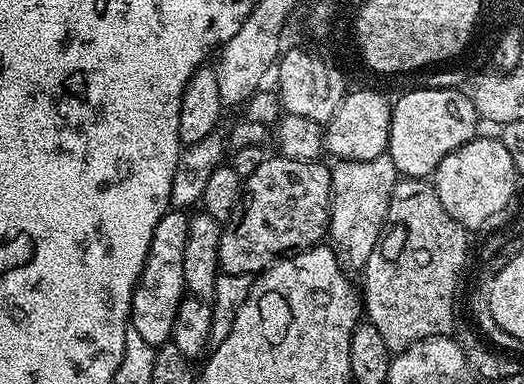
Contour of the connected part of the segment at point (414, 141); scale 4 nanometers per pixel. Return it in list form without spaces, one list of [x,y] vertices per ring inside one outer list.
[[[413,87],[408,93],[403,93],[399,98],[394,98],[391,107],[391,126],[389,127],[389,143],[386,155],[393,159],[393,167],[404,178],[418,177],[427,179],[434,174],[435,168],[457,147],[469,143],[480,132],[481,118],[474,107],[472,98],[458,88],[431,89]]]

